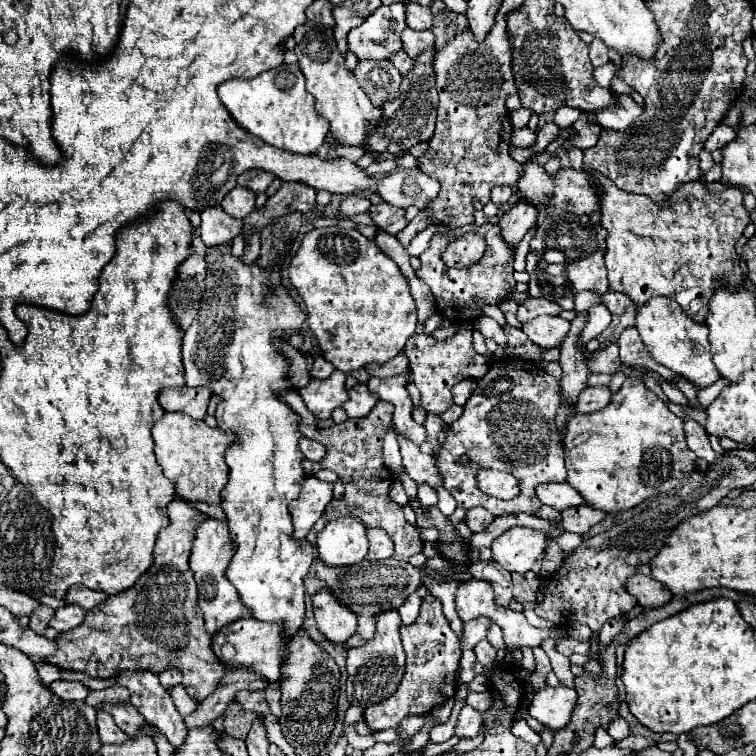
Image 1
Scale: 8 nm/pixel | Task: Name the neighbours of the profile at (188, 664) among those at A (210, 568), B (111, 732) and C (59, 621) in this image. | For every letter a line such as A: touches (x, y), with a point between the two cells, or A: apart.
A: touches (196, 582)
B: apart
C: touches (78, 624)

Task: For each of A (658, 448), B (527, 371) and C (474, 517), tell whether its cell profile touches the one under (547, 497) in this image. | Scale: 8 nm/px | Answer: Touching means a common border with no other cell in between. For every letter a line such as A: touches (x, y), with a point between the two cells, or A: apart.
A: touches (577, 490)
B: touches (542, 482)
C: apart

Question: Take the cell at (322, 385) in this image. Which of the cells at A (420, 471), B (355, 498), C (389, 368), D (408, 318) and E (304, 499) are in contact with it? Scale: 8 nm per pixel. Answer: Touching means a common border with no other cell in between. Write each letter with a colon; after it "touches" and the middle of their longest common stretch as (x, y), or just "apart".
A: apart
B: touches (305, 405)
C: apart
D: touches (341, 370)
E: apart

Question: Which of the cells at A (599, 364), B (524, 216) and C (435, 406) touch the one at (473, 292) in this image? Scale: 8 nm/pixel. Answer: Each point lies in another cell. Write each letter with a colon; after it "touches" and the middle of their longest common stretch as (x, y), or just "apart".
A: apart
B: touches (505, 238)
C: touches (466, 322)

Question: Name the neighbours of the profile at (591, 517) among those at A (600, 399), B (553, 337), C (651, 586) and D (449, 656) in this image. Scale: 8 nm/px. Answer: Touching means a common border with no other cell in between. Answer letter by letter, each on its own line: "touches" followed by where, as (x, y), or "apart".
A: apart
B: apart
C: apart
D: apart

